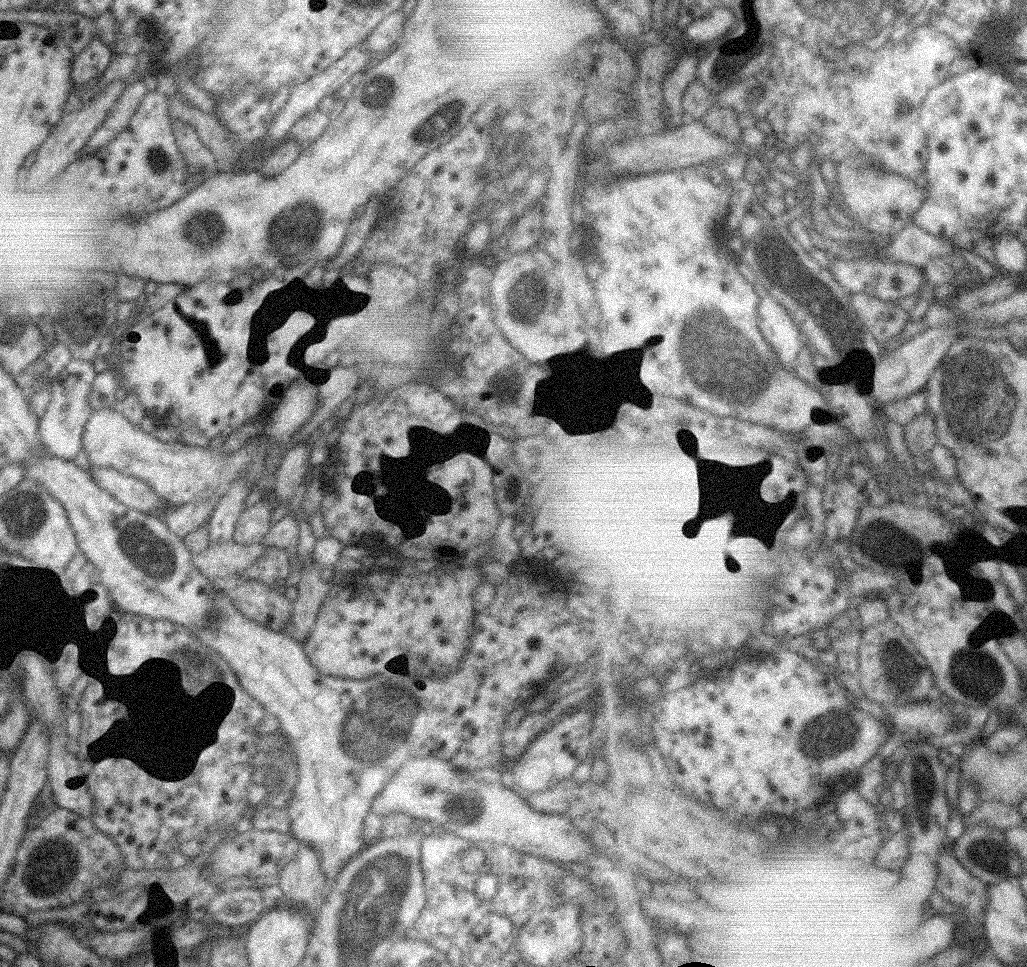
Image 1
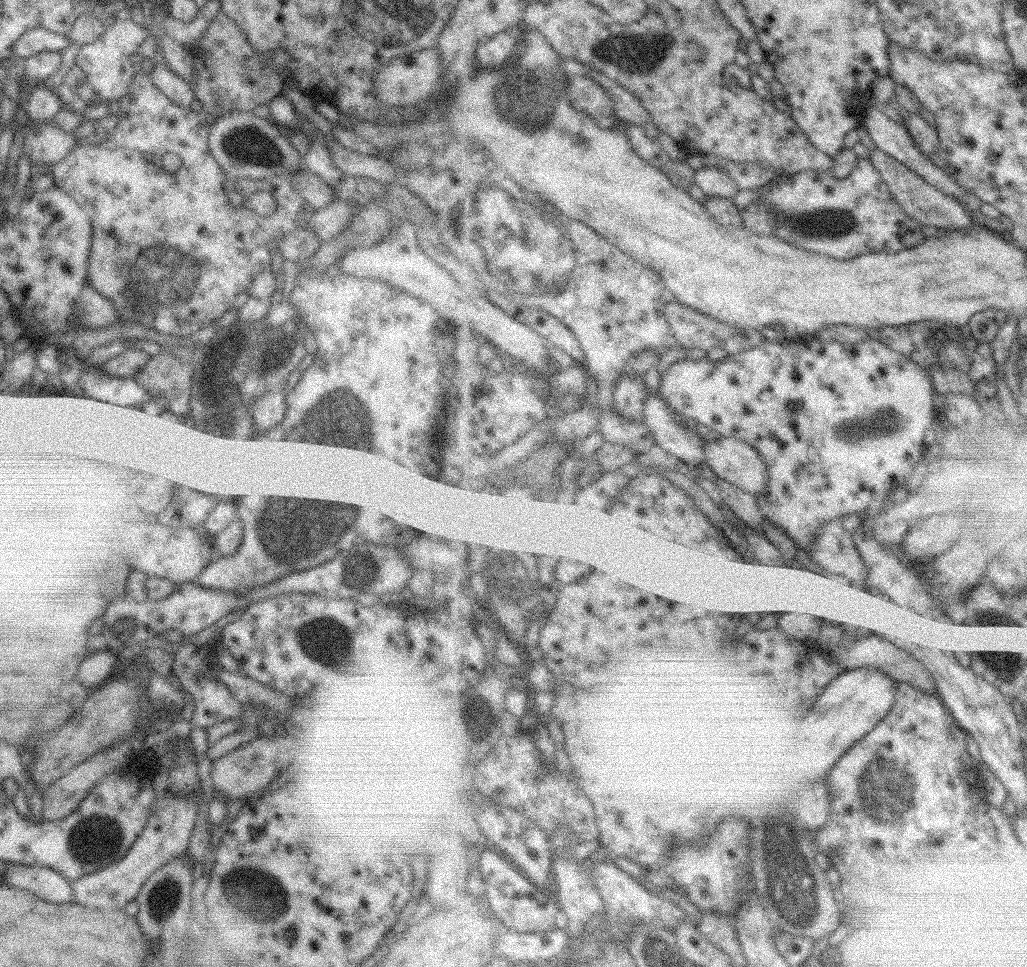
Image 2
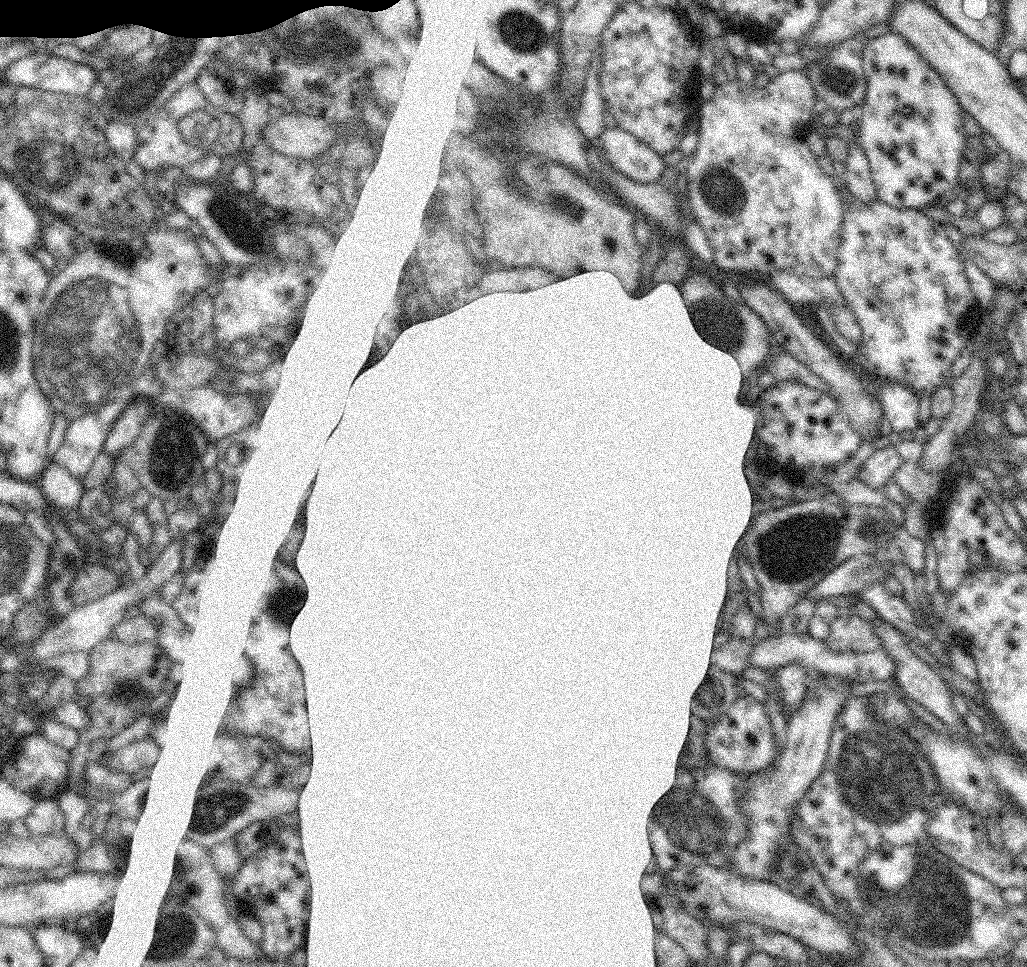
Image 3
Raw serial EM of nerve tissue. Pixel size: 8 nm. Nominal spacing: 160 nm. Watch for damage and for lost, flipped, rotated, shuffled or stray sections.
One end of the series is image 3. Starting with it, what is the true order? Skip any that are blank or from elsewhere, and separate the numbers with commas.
3, 1, 2

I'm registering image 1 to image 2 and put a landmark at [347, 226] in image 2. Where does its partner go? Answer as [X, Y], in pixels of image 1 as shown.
[669, 123]

